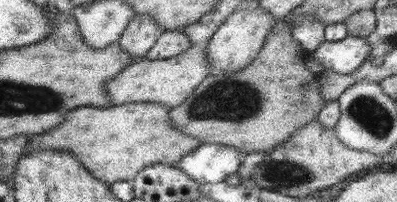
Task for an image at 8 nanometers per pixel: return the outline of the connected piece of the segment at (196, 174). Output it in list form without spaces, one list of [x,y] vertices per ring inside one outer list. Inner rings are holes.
[[[202,143],[198,149],[180,158],[174,166],[197,183],[216,184],[238,170],[244,155],[236,148]]]

